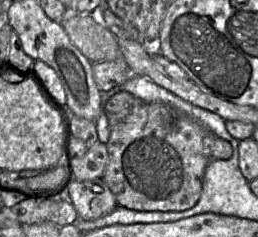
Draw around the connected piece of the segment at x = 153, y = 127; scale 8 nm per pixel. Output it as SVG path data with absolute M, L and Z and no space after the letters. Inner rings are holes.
M122 91L107 101L105 113L110 135L106 143L108 161L101 179L113 193L117 205L124 208L145 212L188 210L199 201L207 165L214 160L228 160L232 156L228 141L166 103L147 103Z

